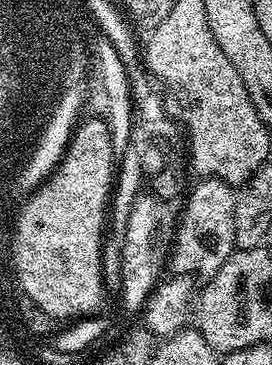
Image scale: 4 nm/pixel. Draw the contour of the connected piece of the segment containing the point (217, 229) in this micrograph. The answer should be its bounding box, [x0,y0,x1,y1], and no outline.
[170,177,237,279]

